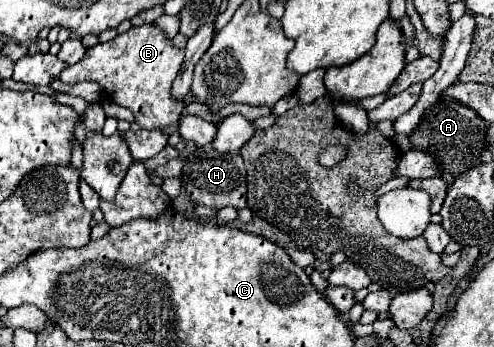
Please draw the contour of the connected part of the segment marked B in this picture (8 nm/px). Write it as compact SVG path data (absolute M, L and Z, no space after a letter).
M145 24L117 34L109 42L99 42L97 46L87 48L85 56L77 64L67 66L59 80L65 84L83 80L101 84L113 102L129 108L135 114L141 128L157 130L177 122L183 110L183 102L171 98L171 84L181 68L183 56L185 52L173 48L171 40L165 38L155 24Z

